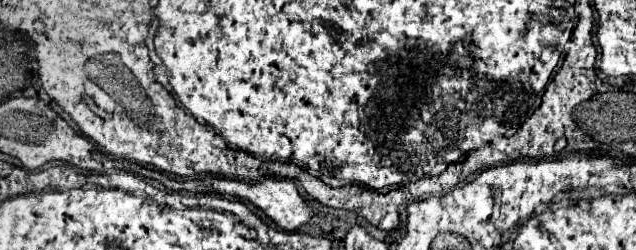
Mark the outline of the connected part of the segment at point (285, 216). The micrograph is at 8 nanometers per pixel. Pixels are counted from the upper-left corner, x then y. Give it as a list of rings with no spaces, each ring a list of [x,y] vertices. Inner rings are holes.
[[[269,178],[269,180],[257,182],[257,184],[245,184],[245,182],[237,182],[237,180],[213,180],[213,190],[223,194],[223,196],[237,196],[237,198],[253,202],[269,218],[273,218],[283,230],[289,230],[289,232],[297,230],[299,226],[309,222],[315,214],[313,206],[307,200],[303,200],[303,196],[299,194],[295,182],[291,182],[291,180],[273,180],[273,178]],[[281,190],[285,190],[285,192],[281,192]]]

